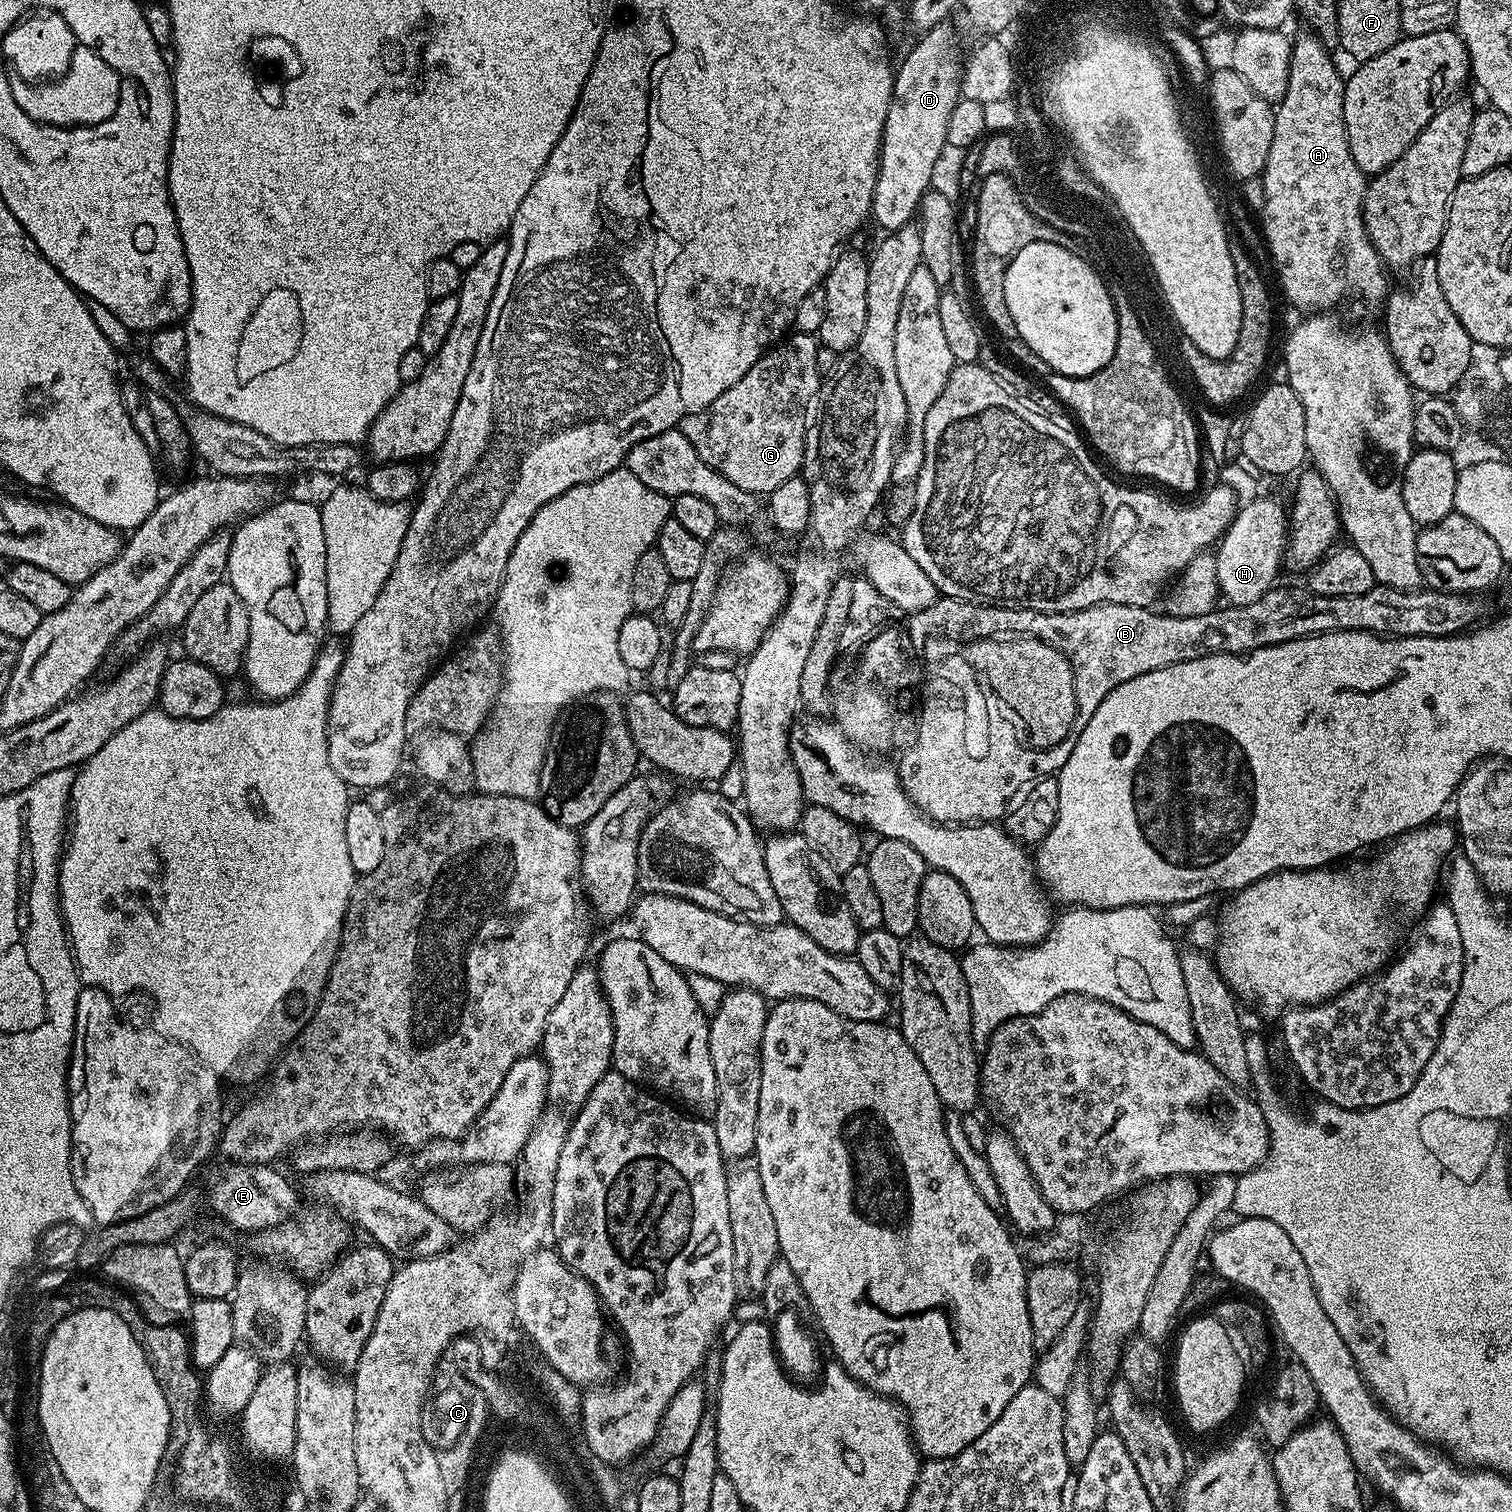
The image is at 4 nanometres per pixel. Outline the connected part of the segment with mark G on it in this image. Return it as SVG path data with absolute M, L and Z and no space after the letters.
M792 334L787 338L781 339L775 346L769 348L762 358L758 358L758 362L754 362L754 366L750 366L750 370L746 370L746 374L741 380L734 382L734 386L730 386L730 390L718 394L718 398L714 398L714 402L710 406L703 408L701 412L695 412L684 417L678 425L679 431L683 432L686 439L690 442L690 446L694 446L694 450L698 450L698 458L702 458L702 462L706 462L706 466L718 470L718 474L730 478L730 482L734 482L734 486L757 494L767 494L778 490L778 486L782 486L782 482L786 482L791 476L797 475L804 466L804 439L808 433L808 425L810 423L808 407L811 406L812 399L814 399L814 404L814 401L822 392L822 377L815 357L817 349L817 337L812 334Z

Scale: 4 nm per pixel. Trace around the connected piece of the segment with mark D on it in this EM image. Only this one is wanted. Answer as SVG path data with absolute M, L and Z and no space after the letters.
M951 23L936 24L932 28L927 29L923 33L924 36L908 53L904 56L904 61L899 61L898 67L894 72L892 81L892 101L890 102L890 110L886 114L886 126L882 130L882 142L880 143L880 165L878 166L878 182L874 186L874 198L872 199L872 210L870 213L871 219L876 220L876 224L880 228L884 228L885 233L897 232L898 229L906 224L913 223L920 211L920 199L924 197L924 193L933 187L932 175L936 172L936 163L940 160L940 155L946 152L948 139L946 138L946 126L950 122L950 114L954 114L954 106L962 98L960 91L960 78L962 75L961 69L948 68L948 56L952 56L956 52L956 32L951 28Z

